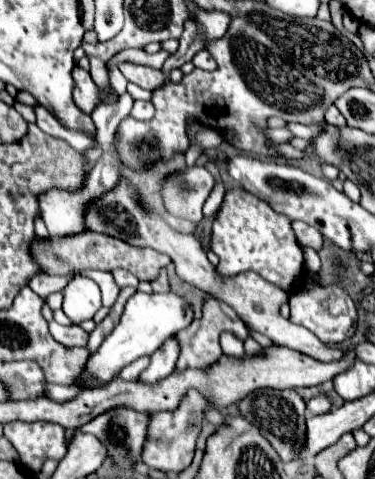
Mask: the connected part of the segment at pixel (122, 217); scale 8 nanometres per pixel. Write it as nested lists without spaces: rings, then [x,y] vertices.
[[[119,181],[109,193],[105,193],[101,199],[91,203],[87,209],[87,215],[85,215],[85,227],[99,231],[99,233],[107,233],[111,237],[119,237],[131,245],[151,247],[151,249],[157,249],[157,251],[169,255],[173,259],[177,275],[183,281],[213,295],[219,301],[229,303],[231,309],[241,317],[241,321],[245,321],[245,325],[249,329],[267,335],[277,345],[289,345],[291,349],[295,349],[303,355],[309,355],[313,359],[319,359],[319,361],[335,361],[335,359],[343,357],[341,349],[333,349],[333,347],[325,345],[323,341],[313,337],[313,333],[309,333],[305,327],[293,325],[289,319],[281,315],[281,305],[287,303],[287,299],[289,299],[289,295],[283,289],[267,283],[261,275],[257,275],[253,271],[245,271],[245,273],[239,273],[233,277],[223,277],[221,273],[217,273],[217,269],[209,263],[209,259],[205,257],[205,251],[201,249],[199,241],[193,235],[181,235],[181,233],[173,231],[157,215],[149,215],[137,205],[135,191],[129,183]]]

